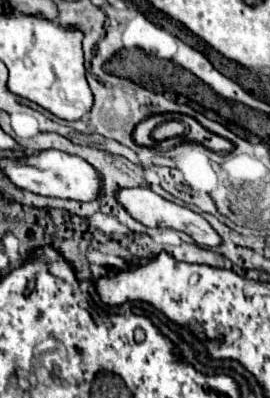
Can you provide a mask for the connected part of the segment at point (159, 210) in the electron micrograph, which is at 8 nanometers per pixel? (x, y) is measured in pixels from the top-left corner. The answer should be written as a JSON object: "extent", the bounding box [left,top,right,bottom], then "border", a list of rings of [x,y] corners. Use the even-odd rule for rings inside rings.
{"extent":[116,187,220,247],"border":[[[134,187],[134,189],[118,189],[116,191],[116,199],[118,203],[136,219],[140,221],[142,225],[146,227],[168,227],[168,229],[176,229],[176,231],[182,231],[186,235],[190,235],[198,245],[204,245],[204,247],[214,247],[220,243],[220,237],[216,235],[216,231],[206,223],[206,219],[194,211],[190,211],[188,207],[182,207],[182,205],[176,205],[172,201],[166,201],[162,199],[160,195],[156,195],[154,191],[150,189],[144,189],[144,187]]]}

